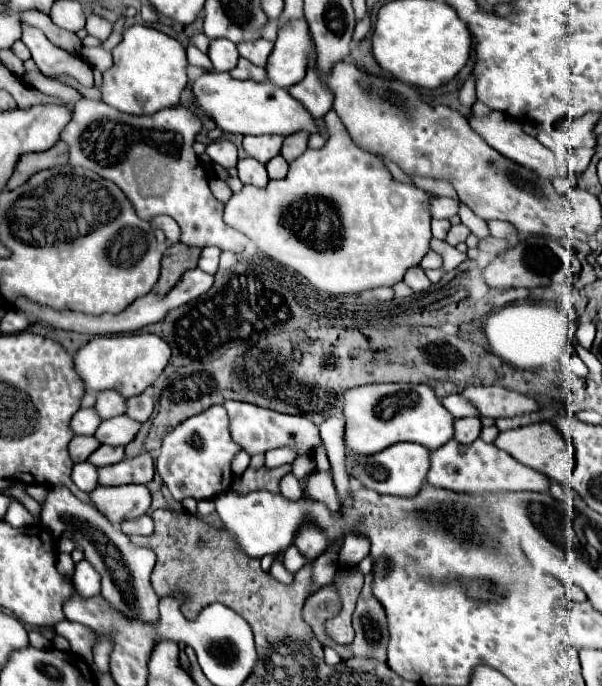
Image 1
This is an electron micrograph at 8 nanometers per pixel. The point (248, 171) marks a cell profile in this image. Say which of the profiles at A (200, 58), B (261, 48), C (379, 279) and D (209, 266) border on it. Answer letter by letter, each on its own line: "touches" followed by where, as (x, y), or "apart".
A: apart
B: apart
C: touches (257, 185)
D: apart

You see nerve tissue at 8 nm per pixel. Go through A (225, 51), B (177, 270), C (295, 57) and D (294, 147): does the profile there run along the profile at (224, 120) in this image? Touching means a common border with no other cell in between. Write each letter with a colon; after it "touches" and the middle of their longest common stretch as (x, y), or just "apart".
A: touches (221, 71)
B: apart
C: touches (277, 84)
D: touches (299, 131)

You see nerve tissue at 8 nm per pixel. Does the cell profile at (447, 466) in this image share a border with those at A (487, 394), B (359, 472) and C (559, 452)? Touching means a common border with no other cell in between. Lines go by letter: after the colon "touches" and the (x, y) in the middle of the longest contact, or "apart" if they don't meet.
A: apart
B: touches (429, 465)
C: touches (520, 462)

